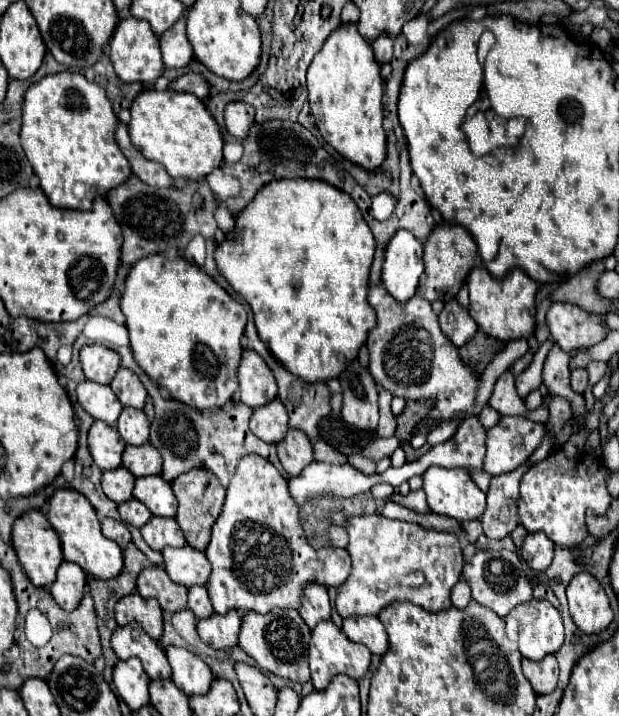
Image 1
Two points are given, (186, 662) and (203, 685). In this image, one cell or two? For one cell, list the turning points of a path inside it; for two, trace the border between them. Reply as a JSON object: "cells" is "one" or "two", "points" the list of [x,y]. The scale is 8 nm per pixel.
{"cells":"one","points":[[187,681]]}

